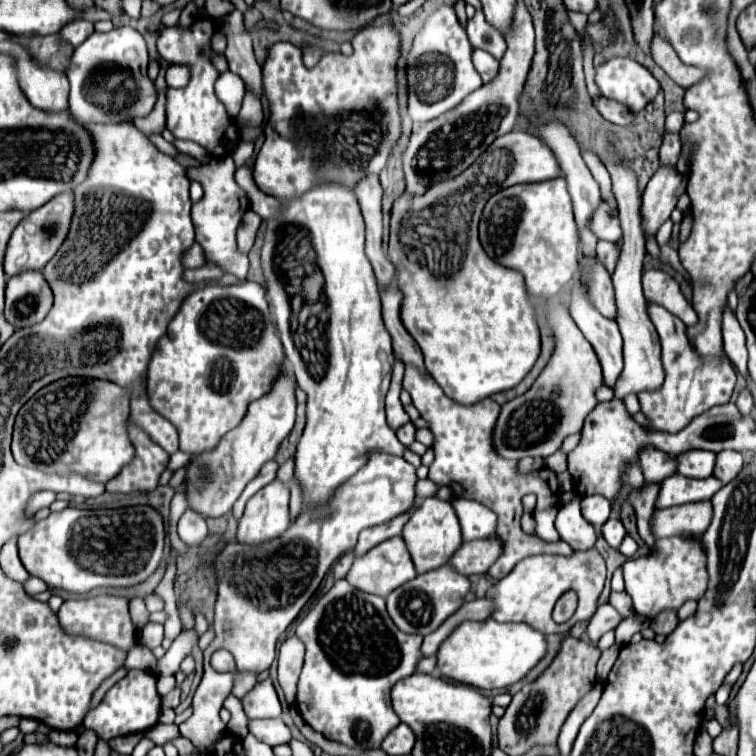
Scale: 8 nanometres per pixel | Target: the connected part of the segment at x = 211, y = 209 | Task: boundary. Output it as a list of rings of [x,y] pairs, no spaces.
[[[230,155],[213,157],[208,164],[199,168],[188,169],[189,179],[198,181],[204,191],[203,199],[199,203],[195,203],[191,209],[191,219],[195,225],[195,239],[205,249],[209,263],[215,261],[221,267],[225,267],[229,273],[233,273],[239,281],[245,281],[245,275],[249,269],[249,259],[247,259],[247,255],[241,255],[237,251],[235,233],[237,233],[237,227],[239,227],[239,223],[247,211],[249,197],[235,183],[235,170],[236,166]]]

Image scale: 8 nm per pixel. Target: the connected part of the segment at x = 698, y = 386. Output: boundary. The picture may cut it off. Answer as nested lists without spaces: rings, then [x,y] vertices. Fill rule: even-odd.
[[[649,303],[649,315],[659,333],[661,347],[663,347],[665,383],[655,393],[639,393],[639,403],[641,403],[641,411],[651,421],[649,429],[677,433],[693,417],[709,411],[715,405],[729,403],[735,387],[735,369],[727,357],[717,359],[717,357],[697,355],[685,335],[685,323],[673,313],[669,313],[665,307]]]

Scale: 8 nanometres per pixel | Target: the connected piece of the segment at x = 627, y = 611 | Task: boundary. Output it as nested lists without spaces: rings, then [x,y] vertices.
[[[623,591],[623,593],[611,593],[611,599],[609,599],[609,603],[621,613],[621,617],[625,619],[625,617],[629,617],[631,613],[633,613],[633,609],[631,609],[631,597]]]

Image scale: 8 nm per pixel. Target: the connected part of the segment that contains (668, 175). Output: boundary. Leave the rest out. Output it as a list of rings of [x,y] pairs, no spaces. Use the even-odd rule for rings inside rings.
[[[661,165],[661,169],[655,171],[655,175],[651,177],[651,181],[643,191],[643,205],[641,205],[643,229],[649,233],[657,233],[659,225],[665,219],[669,219],[671,211],[675,209],[685,189],[687,189],[687,177],[679,173],[677,167]]]

